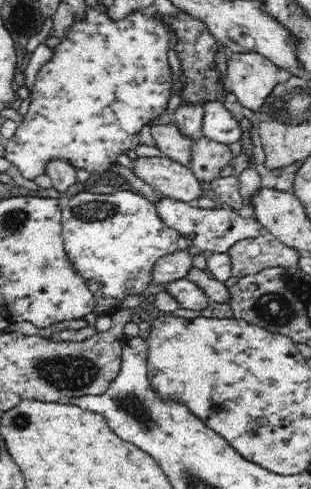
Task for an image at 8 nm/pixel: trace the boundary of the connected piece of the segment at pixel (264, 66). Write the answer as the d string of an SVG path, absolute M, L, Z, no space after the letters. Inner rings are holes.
M229 53L227 68L227 83L225 85L229 92L237 97L237 102L246 109L260 114L261 108L268 99L268 95L278 85L278 68L268 62L266 58L258 53Z

